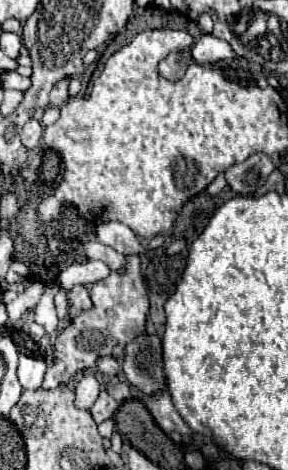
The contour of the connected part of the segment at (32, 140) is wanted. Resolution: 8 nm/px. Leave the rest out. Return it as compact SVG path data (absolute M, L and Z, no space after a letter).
M29 119L29 121L25 123L25 127L23 127L23 133L21 133L23 145L25 145L27 149L35 149L41 137L43 137L43 127L39 125L37 119Z

